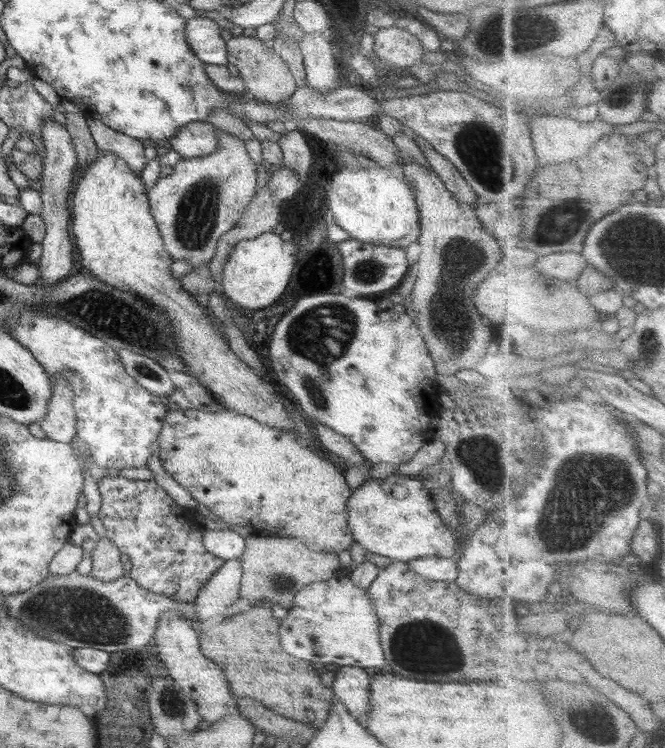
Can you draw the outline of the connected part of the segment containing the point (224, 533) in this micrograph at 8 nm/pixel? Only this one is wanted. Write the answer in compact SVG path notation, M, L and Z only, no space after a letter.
M228 529L205 530L202 539L204 548L217 556L227 560L238 560L245 549L245 538L239 533Z

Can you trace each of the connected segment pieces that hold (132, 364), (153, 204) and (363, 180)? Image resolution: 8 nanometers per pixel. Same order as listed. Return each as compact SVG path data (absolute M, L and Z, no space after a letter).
M115 348L124 370L148 392L162 397L169 396L176 386L170 380L170 371L162 368L155 359L130 352L130 350Z
M219 126L215 134L217 134L218 148L212 154L184 160L181 158L173 167L172 174L166 177L160 176L155 186L147 192L150 212L162 235L165 249L174 261L186 260L193 268L210 262L216 254L219 238L228 232L228 229L236 226L242 216L243 208L248 206L258 187L258 165L248 155L246 141L222 131Z
M373 164L334 172L328 186L324 203L330 210L330 221L345 230L350 239L403 249L417 241L421 231L418 207L413 188L404 175L401 180L388 167Z

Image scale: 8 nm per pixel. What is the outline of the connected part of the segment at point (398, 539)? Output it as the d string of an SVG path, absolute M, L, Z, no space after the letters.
M390 476L368 480L360 484L346 501L348 528L353 540L366 548L367 553L374 553L392 559L408 562L424 557L457 558L462 553L462 535L460 531L450 532L450 528L436 512L435 502L424 481L416 477Z

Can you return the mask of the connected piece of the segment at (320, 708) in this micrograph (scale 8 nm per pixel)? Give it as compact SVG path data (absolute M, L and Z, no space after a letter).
M256 604L251 606L245 606L245 608L241 610L241 612L223 616L215 621L211 621L208 623L203 622L203 624L204 625L202 626L201 632L197 634L197 637L199 638L201 653L212 662L216 662L216 665L218 665L218 667L222 669L222 672L224 672L225 674L226 680L229 682L229 688L231 689L231 693L233 694L234 698L236 698L237 700L240 700L242 698L253 698L253 700L255 700L256 702L261 702L266 708L274 711L280 716L292 720L297 720L298 722L307 725L315 726L318 729L323 726L323 722L326 720L326 717L328 716L329 710L331 709L334 700L333 689L322 685L320 681L321 676L318 676L318 672L316 672L316 669L313 667L313 663L311 663L310 661L296 658L295 656L288 654L283 649L283 646L280 644L279 641L279 634L276 634L276 630L278 630L278 624L280 624L280 622L278 622L276 618L272 618L271 605Z

